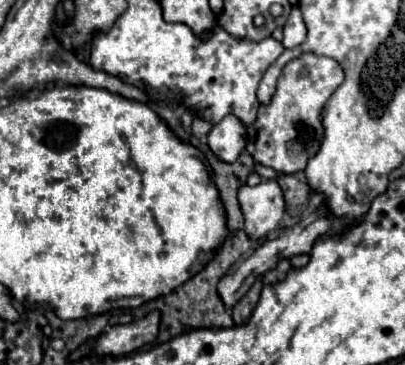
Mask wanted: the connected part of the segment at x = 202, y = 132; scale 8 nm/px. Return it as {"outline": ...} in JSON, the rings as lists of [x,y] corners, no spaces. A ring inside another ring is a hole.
{"outline":[[[195,117],[195,119],[193,119],[193,125],[191,125],[191,131],[193,131],[195,137],[205,137],[211,127],[213,127],[211,121],[205,121],[205,119],[201,119],[201,117]]]}

